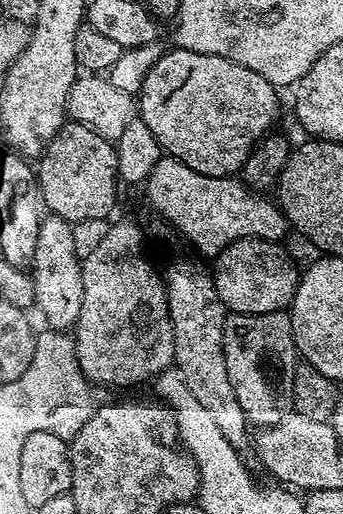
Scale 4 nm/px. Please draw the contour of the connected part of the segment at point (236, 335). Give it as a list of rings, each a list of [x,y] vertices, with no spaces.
[[[287,311],[228,314],[223,321],[225,369],[237,393],[237,401],[248,424],[256,428],[277,425],[293,411],[293,373],[297,362],[295,342],[291,336],[291,317]]]

